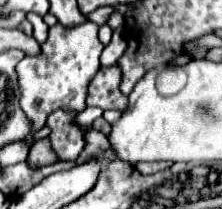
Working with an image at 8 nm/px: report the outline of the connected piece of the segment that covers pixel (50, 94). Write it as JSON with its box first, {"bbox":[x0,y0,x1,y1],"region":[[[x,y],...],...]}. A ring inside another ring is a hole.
{"bbox":[16,21,104,133],"region":[[[86,21],[78,27],[64,27],[56,23],[50,27],[50,35],[42,45],[42,53],[36,57],[24,57],[16,71],[20,77],[22,89],[22,109],[32,121],[32,133],[42,129],[48,113],[56,109],[74,109],[84,111],[86,103],[86,87],[90,79],[100,69],[100,53],[104,45],[98,39],[98,25]]]}

